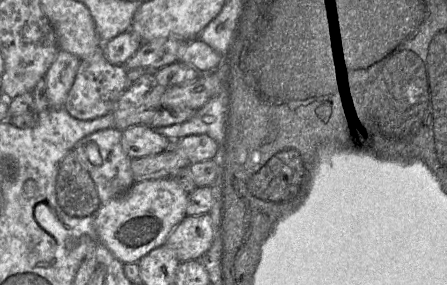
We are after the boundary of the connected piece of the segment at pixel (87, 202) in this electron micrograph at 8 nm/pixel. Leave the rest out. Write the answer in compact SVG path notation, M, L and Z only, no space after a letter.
M74 151L59 163L55 191L59 206L72 217L94 215L101 205L96 185Z

